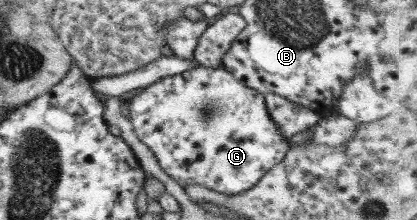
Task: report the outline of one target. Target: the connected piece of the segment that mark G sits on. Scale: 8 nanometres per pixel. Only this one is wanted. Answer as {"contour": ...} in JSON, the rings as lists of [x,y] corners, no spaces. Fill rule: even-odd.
{"contour":[[[195,67],[194,69],[186,70],[173,76],[165,76],[161,80],[155,81],[151,86],[143,88],[140,92],[135,95],[132,99],[130,96],[126,98],[128,104],[128,110],[130,111],[131,118],[129,119],[134,127],[134,132],[138,136],[139,140],[146,144],[157,158],[160,166],[182,187],[186,184],[197,184],[208,188],[209,190],[215,190],[224,195],[238,195],[250,188],[253,188],[262,178],[263,175],[273,168],[276,164],[279,164],[290,149],[290,143],[288,140],[281,136],[279,129],[275,125],[273,120],[266,109],[264,101],[264,95],[257,92],[255,89],[248,87],[245,83],[237,80],[227,69],[220,68],[209,68],[209,67]]]}

